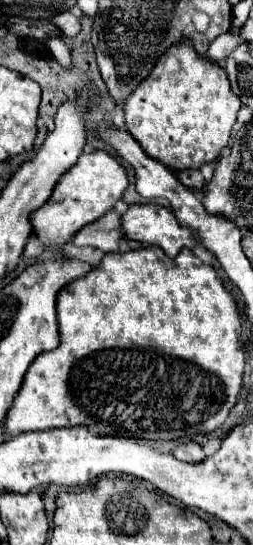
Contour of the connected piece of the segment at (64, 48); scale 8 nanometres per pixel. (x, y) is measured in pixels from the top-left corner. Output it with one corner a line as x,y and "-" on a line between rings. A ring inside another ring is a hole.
50,38
46,40
46,44
58,64
62,64
64,68
72,68
72,56
70,56
70,48
66,42
62,42
60,38

